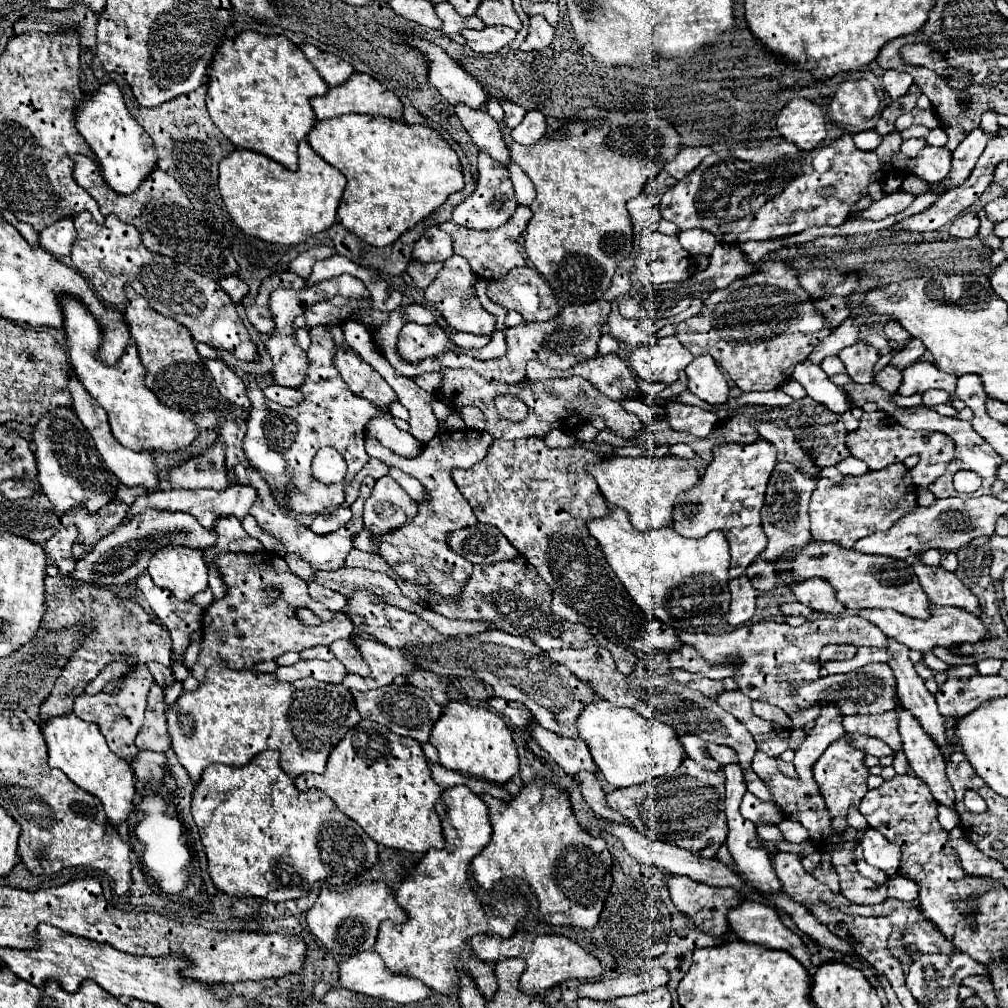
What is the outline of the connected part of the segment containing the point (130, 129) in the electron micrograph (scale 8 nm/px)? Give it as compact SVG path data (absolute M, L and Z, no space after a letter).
M116 81L100 85L94 93L82 93L82 99L78 101L74 111L74 121L76 129L94 151L104 181L116 193L134 193L134 189L138 189L138 185L142 183L142 177L146 177L146 173L156 167L156 153L152 141L128 113Z

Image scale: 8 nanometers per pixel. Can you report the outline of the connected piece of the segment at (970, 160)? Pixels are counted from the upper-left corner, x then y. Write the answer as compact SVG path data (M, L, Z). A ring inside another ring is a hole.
M976 127L974 131L970 131L964 141L956 147L956 151L952 153L952 171L950 177L944 179L946 189L960 185L962 181L966 181L966 177L970 175L970 171L974 169L978 157L982 155L982 149L986 147L986 143L992 139L994 135L990 135L988 131L984 131L982 127Z

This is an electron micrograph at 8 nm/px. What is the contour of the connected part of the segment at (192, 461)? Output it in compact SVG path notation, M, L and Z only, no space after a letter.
M218 439L200 455L194 455L182 461L176 467L168 467L170 487L182 489L226 489L226 463L224 463L226 445Z

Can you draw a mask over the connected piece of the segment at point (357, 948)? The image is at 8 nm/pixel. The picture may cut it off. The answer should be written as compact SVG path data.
M362 883L348 891L322 889L316 903L306 913L308 931L324 945L326 951L340 957L350 957L372 949L376 943L378 925L386 919L402 923L406 921L406 913L402 913L402 909L396 905L392 889L384 883Z

